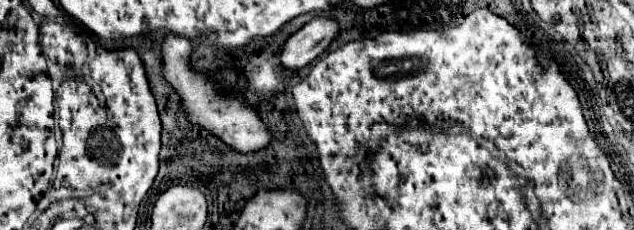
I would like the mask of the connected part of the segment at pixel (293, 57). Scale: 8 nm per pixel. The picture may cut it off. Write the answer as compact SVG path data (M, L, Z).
M325 17L311 19L285 43L285 49L281 53L283 67L293 71L303 69L315 57L319 57L337 35L339 35L339 23L335 19Z

